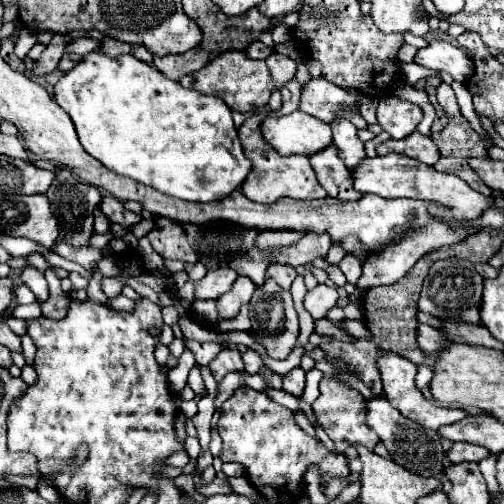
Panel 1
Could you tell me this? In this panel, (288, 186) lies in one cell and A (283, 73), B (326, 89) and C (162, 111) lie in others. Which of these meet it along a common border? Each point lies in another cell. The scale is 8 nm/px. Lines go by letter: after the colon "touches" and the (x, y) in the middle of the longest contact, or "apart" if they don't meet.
A: touches (286, 83)
B: touches (300, 97)
C: touches (245, 157)

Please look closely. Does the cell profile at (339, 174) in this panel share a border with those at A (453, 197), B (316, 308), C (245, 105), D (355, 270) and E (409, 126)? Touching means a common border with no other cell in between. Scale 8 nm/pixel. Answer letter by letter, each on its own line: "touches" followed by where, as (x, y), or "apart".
A: touches (353, 184)
B: apart
C: apart
D: apart
E: apart

